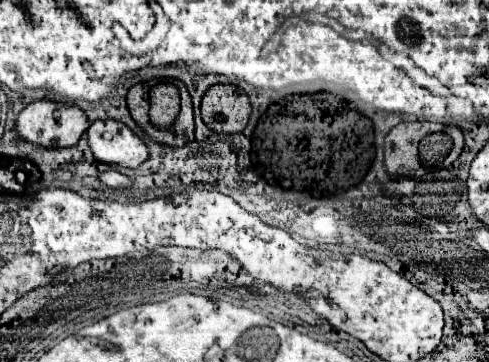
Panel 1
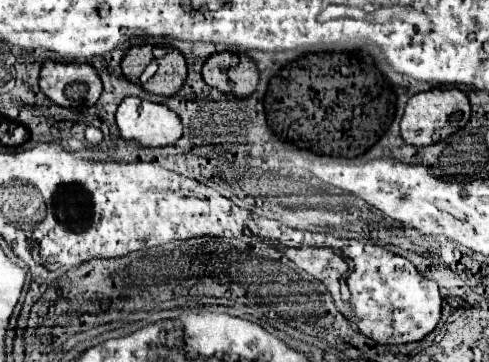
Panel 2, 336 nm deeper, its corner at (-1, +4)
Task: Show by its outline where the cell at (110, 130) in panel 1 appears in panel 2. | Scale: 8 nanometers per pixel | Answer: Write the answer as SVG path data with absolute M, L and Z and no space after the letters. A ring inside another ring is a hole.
M126 96L120 102L116 124L124 140L136 140L144 146L168 146L182 136L182 122L176 112L138 96Z

